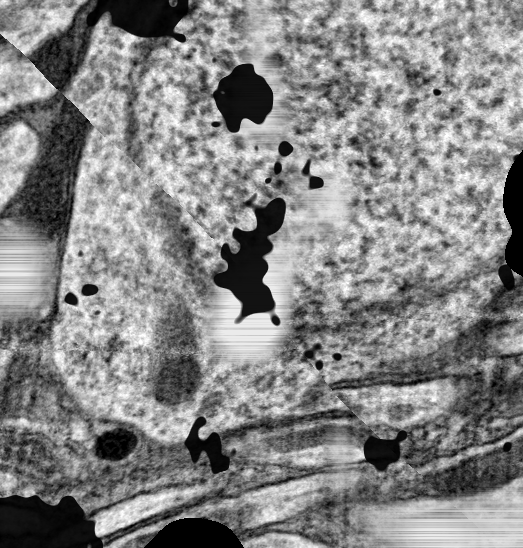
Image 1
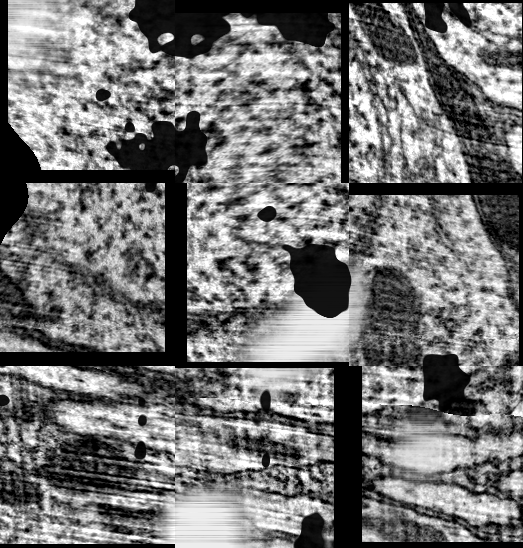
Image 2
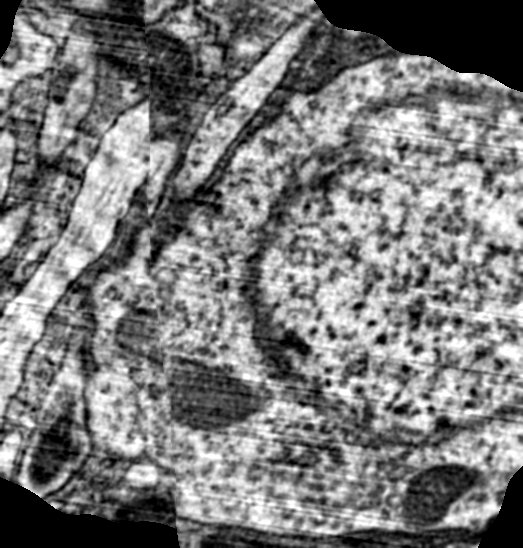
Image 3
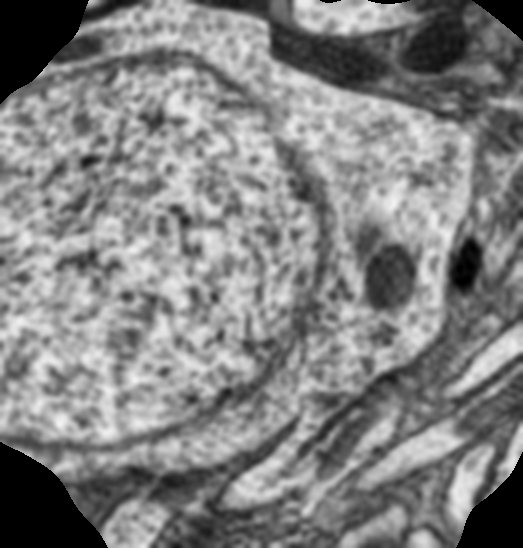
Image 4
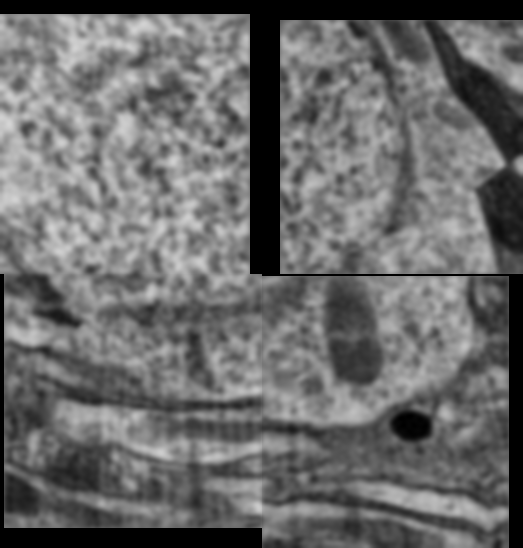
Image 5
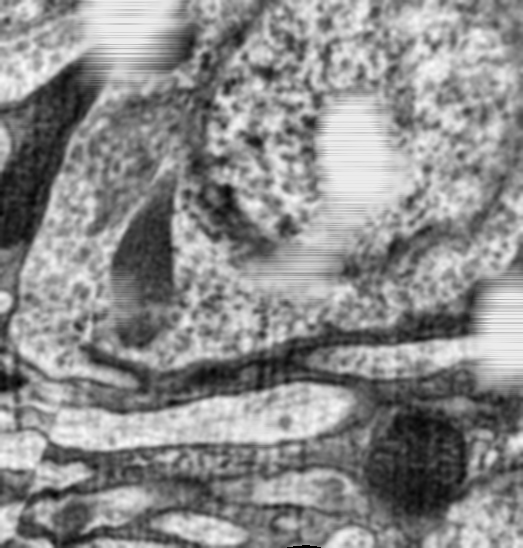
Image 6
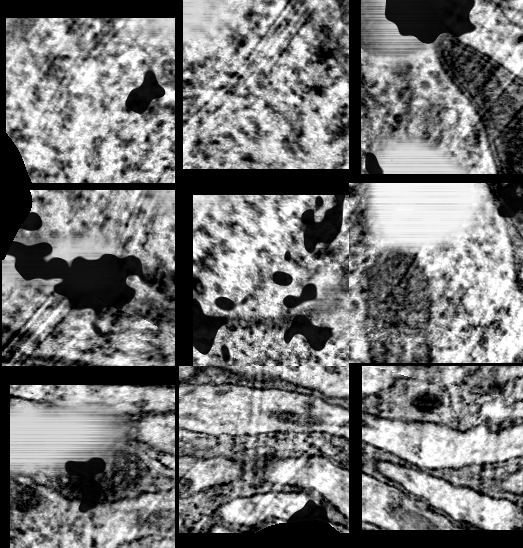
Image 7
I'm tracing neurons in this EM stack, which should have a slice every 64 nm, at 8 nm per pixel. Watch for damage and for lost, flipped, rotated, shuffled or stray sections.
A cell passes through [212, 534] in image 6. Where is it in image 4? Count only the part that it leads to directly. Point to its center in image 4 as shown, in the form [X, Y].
[459, 511]

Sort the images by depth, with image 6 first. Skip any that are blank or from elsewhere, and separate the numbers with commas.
6, 3, 7, 2, 5, 1, 4

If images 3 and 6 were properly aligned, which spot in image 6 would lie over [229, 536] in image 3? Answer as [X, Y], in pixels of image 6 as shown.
[27, 229]

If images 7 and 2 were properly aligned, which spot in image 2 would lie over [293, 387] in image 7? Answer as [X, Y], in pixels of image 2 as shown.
[279, 413]

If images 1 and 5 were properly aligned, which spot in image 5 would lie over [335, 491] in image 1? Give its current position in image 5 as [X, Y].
[183, 493]

